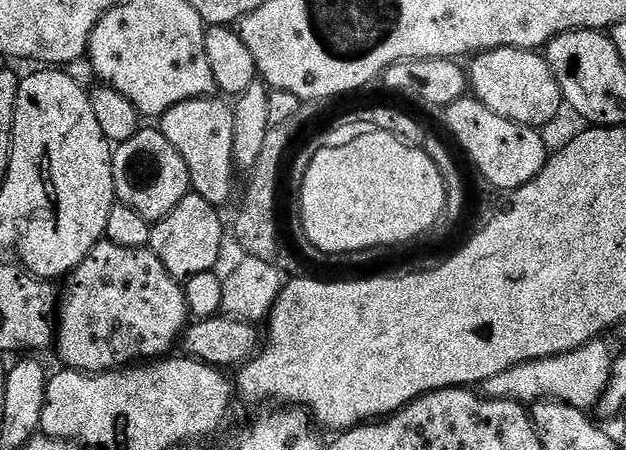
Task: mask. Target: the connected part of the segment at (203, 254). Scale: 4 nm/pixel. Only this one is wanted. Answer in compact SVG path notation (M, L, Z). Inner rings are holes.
M190 193L182 197L165 217L152 223L152 236L148 247L166 265L166 273L175 279L186 281L198 277L198 273L216 271L216 262L220 259L220 250L224 247L224 223L220 220L221 212L206 197Z

